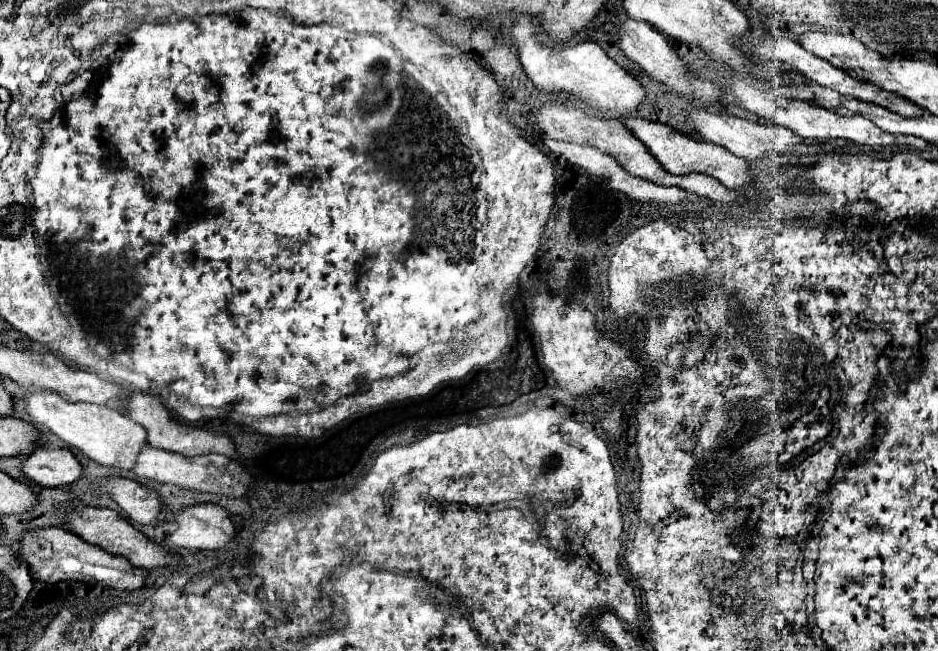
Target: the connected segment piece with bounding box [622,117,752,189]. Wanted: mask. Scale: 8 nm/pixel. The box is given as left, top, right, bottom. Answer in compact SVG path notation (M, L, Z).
M624 117L622 123L628 127L628 131L640 139L646 149L656 157L656 161L670 173L674 175L688 175L688 173L704 173L708 177L718 179L722 185L726 185L728 189L740 189L744 185L748 185L752 179L748 175L748 165L744 159L732 155L728 149L714 145L714 143L704 143L704 141L694 141L688 135L678 133L676 129L662 125L662 123L652 123L648 119L640 119L640 117Z

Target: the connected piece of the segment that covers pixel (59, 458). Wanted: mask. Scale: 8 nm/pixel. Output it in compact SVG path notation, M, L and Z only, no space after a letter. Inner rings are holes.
M36 447L30 455L22 455L22 473L40 487L62 487L74 483L82 467L72 451Z

